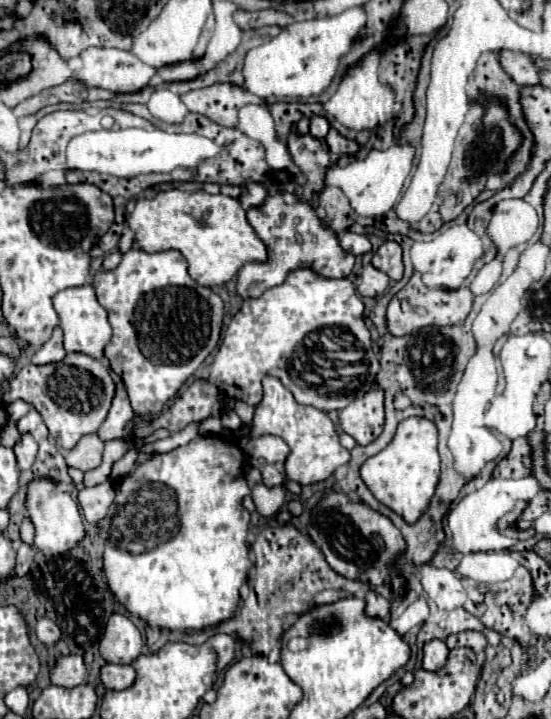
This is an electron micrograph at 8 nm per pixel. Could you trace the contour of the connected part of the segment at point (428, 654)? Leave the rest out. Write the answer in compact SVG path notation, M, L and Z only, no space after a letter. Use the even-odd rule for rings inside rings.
M429 640L423 648L423 668L429 672L437 672L445 666L447 662L449 648L445 646L443 640Z

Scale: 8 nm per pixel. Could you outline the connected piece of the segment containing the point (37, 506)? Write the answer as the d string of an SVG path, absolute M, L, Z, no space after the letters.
M47 478L33 480L27 486L25 508L35 526L35 546L47 556L57 556L57 554L63 554L63 552L75 548L75 544L85 536L77 502L67 492L57 490L53 480L47 480Z

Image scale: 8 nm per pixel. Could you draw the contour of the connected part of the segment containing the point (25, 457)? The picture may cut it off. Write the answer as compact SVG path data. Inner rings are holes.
M23 434L21 440L15 444L13 452L15 452L15 456L17 456L17 466L19 466L19 470L27 470L27 468L31 468L33 460L35 460L37 442L33 440L31 434Z

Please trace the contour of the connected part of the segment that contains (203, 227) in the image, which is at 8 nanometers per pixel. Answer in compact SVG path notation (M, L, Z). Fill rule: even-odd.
M167 190L155 198L137 200L133 212L127 216L129 228L135 232L137 248L145 252L179 250L191 266L191 276L201 286L221 286L231 280L247 262L267 260L265 244L245 218L237 198L225 194L207 194L205 190L183 192Z

